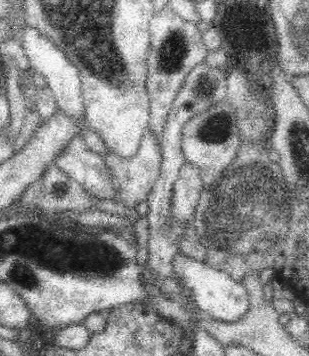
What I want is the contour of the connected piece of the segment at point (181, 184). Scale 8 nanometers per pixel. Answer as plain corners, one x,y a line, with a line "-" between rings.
185,160
173,188
174,215
183,219
184,222
188,222
197,209
204,189
199,165
193,161

